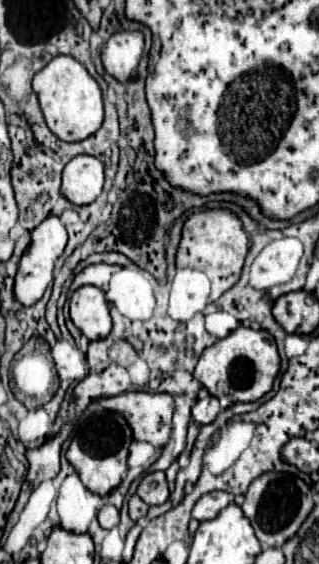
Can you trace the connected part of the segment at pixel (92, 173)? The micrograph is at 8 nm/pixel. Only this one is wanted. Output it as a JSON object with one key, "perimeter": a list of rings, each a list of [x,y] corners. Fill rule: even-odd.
{"perimeter":[[[75,156],[63,170],[63,196],[77,206],[95,202],[103,188],[103,164],[95,156]]]}

